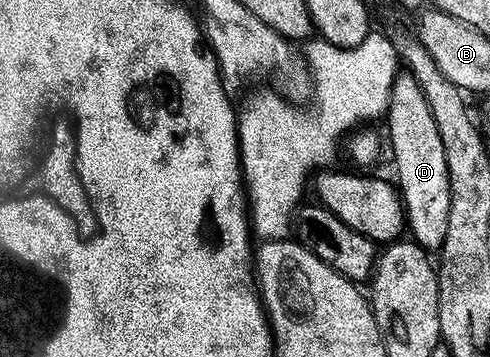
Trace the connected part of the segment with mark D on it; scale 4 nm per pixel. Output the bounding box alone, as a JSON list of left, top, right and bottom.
[387,73,451,249]

